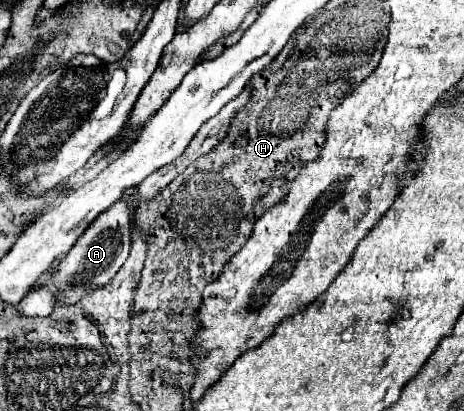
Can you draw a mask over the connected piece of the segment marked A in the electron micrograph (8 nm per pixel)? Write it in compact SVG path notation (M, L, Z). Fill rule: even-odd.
M115 202L111 208L107 208L103 214L99 214L99 218L95 218L95 222L87 228L87 232L79 238L79 242L75 242L75 246L67 252L67 256L59 264L55 278L49 282L49 286L23 298L23 302L19 304L21 314L47 316L49 302L51 302L49 292L53 292L55 288L63 290L67 296L67 302L73 304L81 296L85 296L85 290L107 284L115 276L115 272L123 266L123 262L127 260L129 248L131 248L131 210L123 202Z

